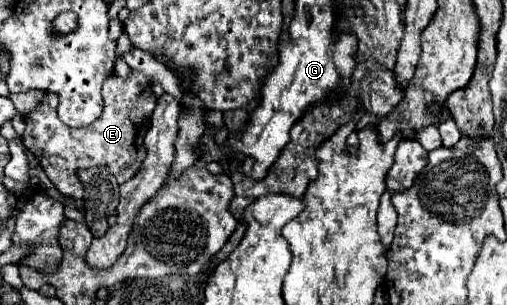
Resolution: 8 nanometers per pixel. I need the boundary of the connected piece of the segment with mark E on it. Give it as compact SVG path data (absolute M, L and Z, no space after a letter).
M132 71L124 79L110 75L102 85L102 97L104 97L102 115L92 125L82 129L68 127L60 121L56 93L46 93L42 103L24 117L26 119L26 131L22 135L24 145L36 155L36 159L44 167L44 173L56 185L56 189L60 193L78 199L76 201L78 207L82 205L80 201L82 185L76 177L78 169L108 165L112 167L110 173L118 179L118 183L124 183L134 177L134 173L140 169L140 163L146 155L144 133L150 127L150 115L156 105L150 81L138 71Z

